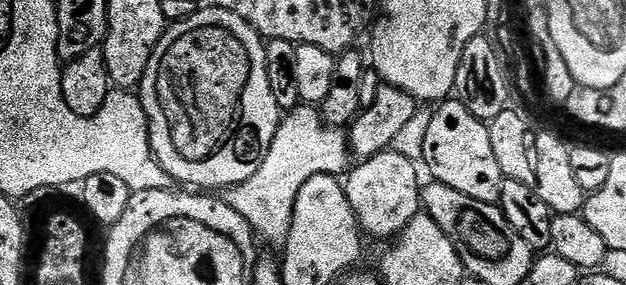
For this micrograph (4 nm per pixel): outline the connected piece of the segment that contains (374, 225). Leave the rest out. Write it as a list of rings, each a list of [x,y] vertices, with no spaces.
[[[393,150],[367,157],[356,164],[349,169],[344,187],[348,202],[358,219],[358,227],[367,237],[375,236],[378,240],[389,241],[403,232],[408,222],[412,222],[412,218],[420,211],[419,165]]]

